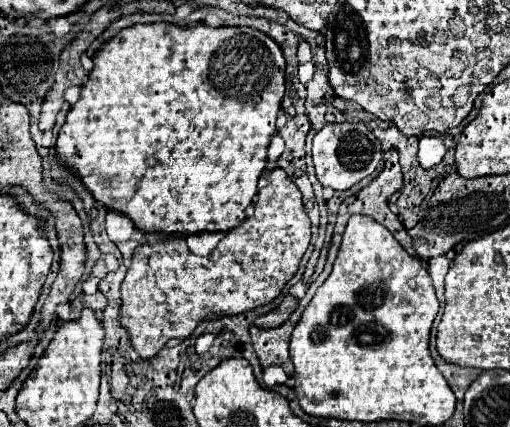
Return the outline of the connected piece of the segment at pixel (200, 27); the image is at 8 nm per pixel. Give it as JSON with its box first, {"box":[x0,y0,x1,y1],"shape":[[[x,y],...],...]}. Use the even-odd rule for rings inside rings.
{"box":[55,23,285,233],"shape":[[[155,23],[123,29],[95,53],[93,63],[95,67],[89,73],[87,83],[81,87],[81,97],[67,113],[67,121],[59,131],[55,153],[59,165],[71,169],[73,175],[83,181],[95,201],[111,211],[127,215],[133,225],[145,233],[225,233],[243,223],[245,209],[251,205],[257,193],[257,181],[267,165],[267,147],[277,131],[275,119],[285,95],[285,59],[281,47],[265,33],[251,27],[207,27],[203,23],[197,23],[195,27],[177,27],[169,23]]]}

